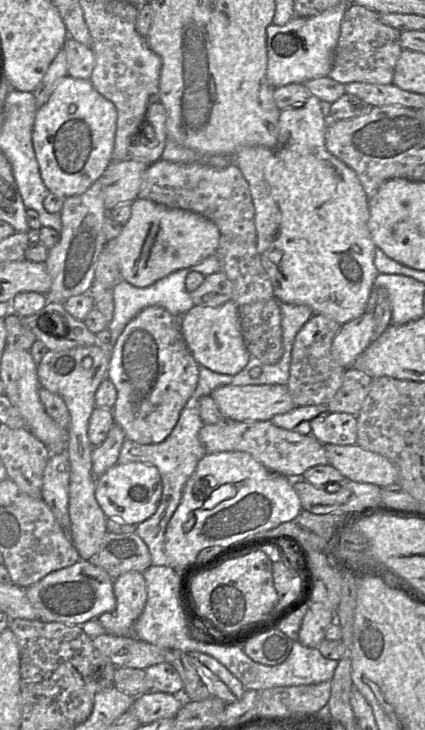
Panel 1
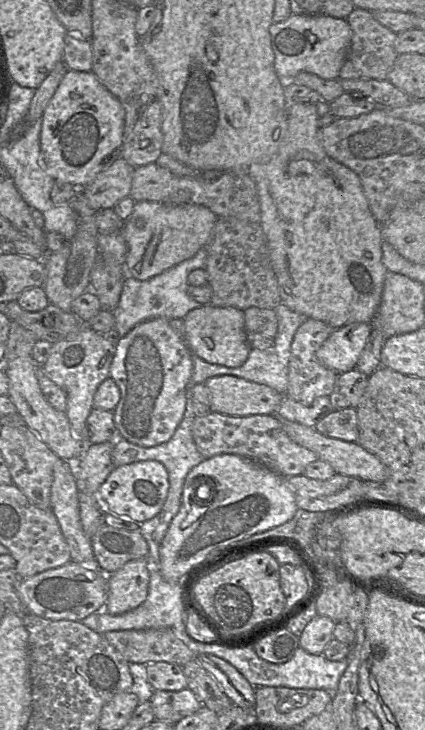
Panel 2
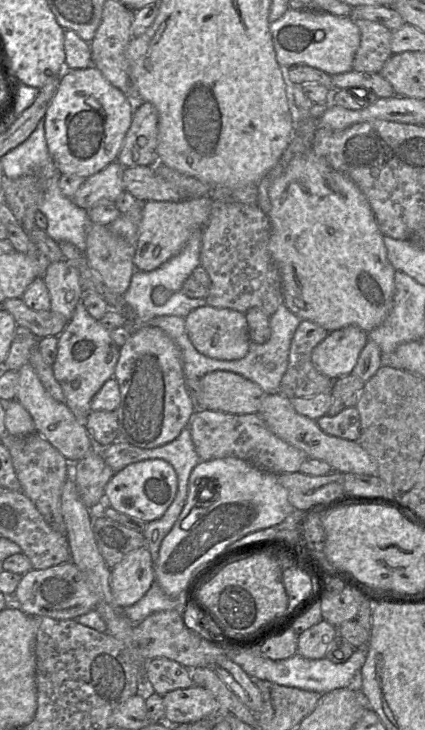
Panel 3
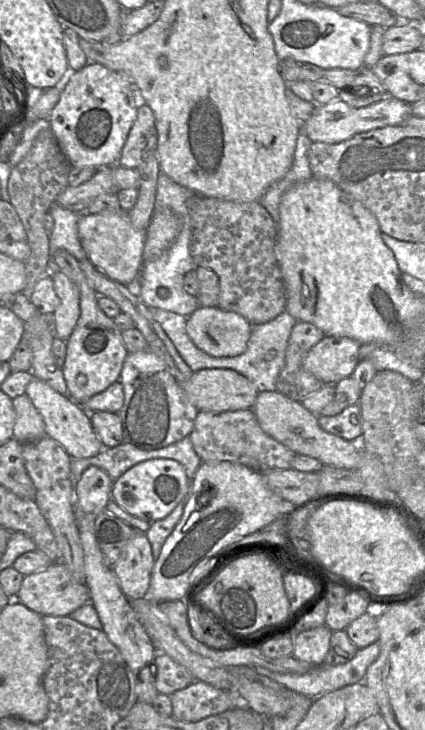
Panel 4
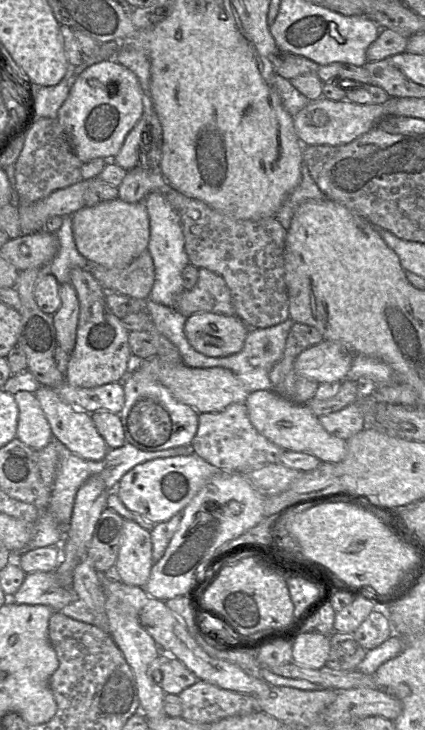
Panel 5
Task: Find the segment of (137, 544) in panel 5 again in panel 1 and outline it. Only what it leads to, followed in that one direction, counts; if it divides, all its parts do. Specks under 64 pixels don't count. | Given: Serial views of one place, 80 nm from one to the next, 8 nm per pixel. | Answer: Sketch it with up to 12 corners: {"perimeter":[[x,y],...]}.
{"perimeter":[[142,572],[113,581],[116,605],[97,619],[107,634],[126,636],[147,599]]}

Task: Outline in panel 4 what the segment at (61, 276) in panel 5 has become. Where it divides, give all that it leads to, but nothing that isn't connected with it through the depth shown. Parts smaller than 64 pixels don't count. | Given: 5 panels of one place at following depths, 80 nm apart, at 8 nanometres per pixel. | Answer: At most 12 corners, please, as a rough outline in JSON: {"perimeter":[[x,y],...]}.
{"perimeter":[[56,201],[48,213],[54,220],[49,233],[48,271],[59,270],[52,260],[64,249],[78,261],[87,258],[78,236],[82,214]]}

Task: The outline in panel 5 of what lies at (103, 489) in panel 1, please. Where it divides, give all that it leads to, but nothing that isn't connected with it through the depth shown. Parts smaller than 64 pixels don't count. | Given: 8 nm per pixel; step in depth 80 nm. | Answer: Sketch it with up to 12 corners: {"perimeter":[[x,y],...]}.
{"perimeter":[[195,453],[127,472],[114,490],[166,522],[220,470]]}

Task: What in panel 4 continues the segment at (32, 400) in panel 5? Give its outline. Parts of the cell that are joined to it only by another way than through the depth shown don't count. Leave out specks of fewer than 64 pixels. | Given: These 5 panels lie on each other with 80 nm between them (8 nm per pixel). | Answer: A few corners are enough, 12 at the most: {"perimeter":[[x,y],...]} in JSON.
{"perimeter":[[26,395],[12,399],[13,438],[46,437],[43,417]]}

